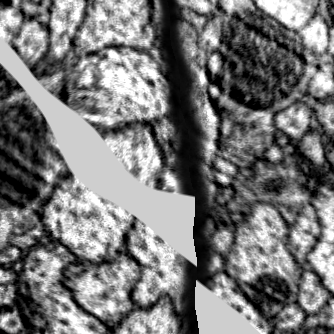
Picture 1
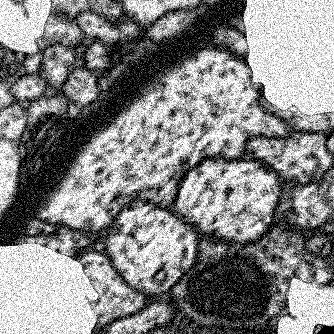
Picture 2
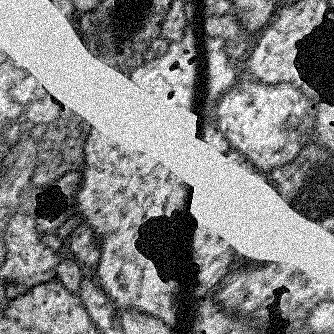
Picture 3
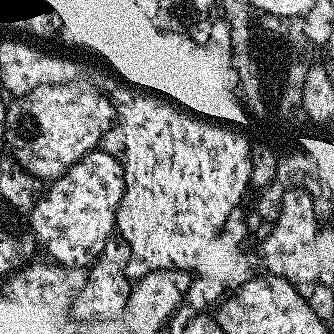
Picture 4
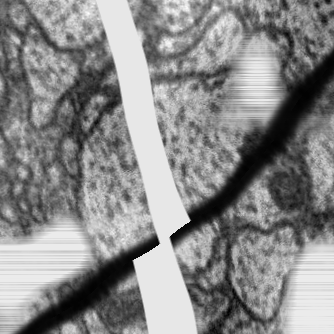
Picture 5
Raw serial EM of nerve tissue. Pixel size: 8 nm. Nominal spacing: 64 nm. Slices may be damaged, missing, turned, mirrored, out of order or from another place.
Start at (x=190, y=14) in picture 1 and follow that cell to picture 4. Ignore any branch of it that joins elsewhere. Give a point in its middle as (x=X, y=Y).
(x=199, y=31)

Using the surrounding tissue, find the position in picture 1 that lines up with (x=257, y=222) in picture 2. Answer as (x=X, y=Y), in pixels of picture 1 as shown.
(x=57, y=226)

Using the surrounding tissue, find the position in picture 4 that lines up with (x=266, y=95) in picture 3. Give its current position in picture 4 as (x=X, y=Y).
(x=60, y=96)

